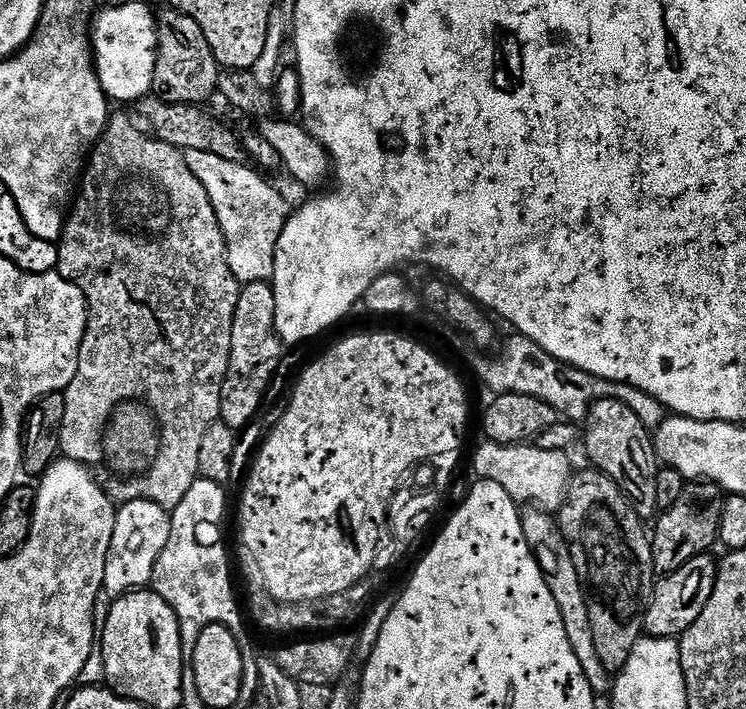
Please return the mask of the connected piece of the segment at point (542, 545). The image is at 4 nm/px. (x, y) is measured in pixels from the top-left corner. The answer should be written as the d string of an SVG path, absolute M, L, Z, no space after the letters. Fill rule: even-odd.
M529 507L520 517L522 530L526 534L526 542L531 546L532 553L544 571L544 581L554 594L554 602L558 606L558 614L562 614L562 626L566 626L566 638L570 638L570 646L582 666L582 674L586 674L586 682L590 682L593 693L607 693L610 688L610 669L598 658L594 646L594 638L590 630L590 616L588 614L588 601L584 588L578 578L578 570L570 558L570 550L564 535L560 533L560 525L549 513L535 507Z

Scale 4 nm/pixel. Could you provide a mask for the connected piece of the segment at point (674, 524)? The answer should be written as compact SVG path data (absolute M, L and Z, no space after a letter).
M708 480L685 483L682 494L669 509L661 511L655 521L656 529L651 529L652 567L657 573L667 574L678 570L690 558L705 555L708 548L717 547L719 518L723 511L725 493L717 484Z

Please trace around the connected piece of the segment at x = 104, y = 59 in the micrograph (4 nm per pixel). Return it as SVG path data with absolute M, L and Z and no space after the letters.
M130 2L126 6L104 8L91 21L90 39L96 62L96 73L109 101L135 102L145 99L152 92L158 38L156 37L156 16L146 5Z

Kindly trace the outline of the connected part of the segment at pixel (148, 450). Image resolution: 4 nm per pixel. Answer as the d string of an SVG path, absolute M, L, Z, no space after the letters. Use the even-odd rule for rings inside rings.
M113 115L109 119L108 124L104 127L104 133L100 135L100 140L96 143L96 147L90 153L90 163L85 167L82 173L82 179L78 184L78 191L74 196L74 203L71 205L70 211L67 213L64 230L60 233L58 247L58 262L56 268L60 276L66 278L71 284L76 284L82 290L82 294L88 303L88 328L84 331L82 338L82 346L78 354L78 370L75 378L70 382L70 386L64 389L62 395L64 398L64 413L60 419L60 447L63 459L73 460L79 464L83 464L85 468L95 473L94 479L105 494L110 497L117 505L129 504L135 500L149 500L158 506L166 509L174 509L178 506L186 490L189 490L191 484L200 476L200 467L198 466L198 446L202 442L202 434L206 434L206 430L210 430L210 426L220 420L220 388L224 384L224 375L228 369L230 362L230 334L232 333L232 319L234 318L234 310L238 306L238 298L240 297L240 289L242 287L240 281L234 278L234 274L228 268L228 259L226 258L226 246L224 245L224 235L219 228L218 218L215 216L214 206L211 205L210 198L207 197L206 190L203 189L202 182L198 180L187 166L185 153L181 149L170 146L166 142L156 139L155 136L149 134L143 127L135 128L132 125L133 117Z

